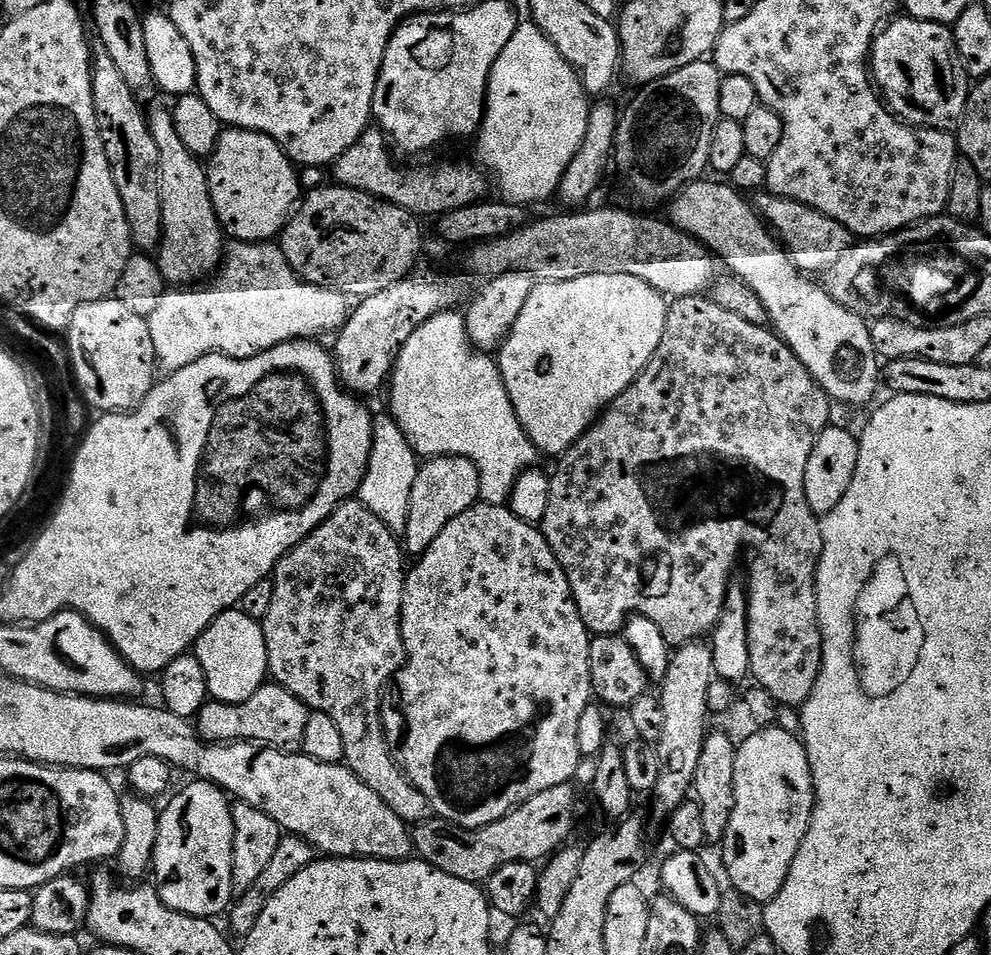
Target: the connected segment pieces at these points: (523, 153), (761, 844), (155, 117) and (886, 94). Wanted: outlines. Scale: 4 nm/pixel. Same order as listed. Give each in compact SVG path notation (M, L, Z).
M522 22L516 27L514 38L506 42L506 50L498 54L498 62L494 62L490 70L484 120L478 133L481 160L479 163L487 169L490 176L492 171L491 179L494 184L496 179L496 184L500 187L499 195L509 204L525 206L540 204L551 196L555 197L560 191L566 166L570 166L574 154L578 154L586 138L589 111L590 97L584 91L580 76L572 69L570 62L566 62L558 46L554 46L548 35L535 24Z
M778 727L753 731L745 740L739 741L736 755L730 764L734 770L734 814L730 814L730 826L722 841L724 864L728 870L731 887L750 899L767 902L773 900L790 874L794 854L806 838L812 811L816 809L816 791L804 741Z
M167 107L156 108L147 113L147 118L160 155L162 238L158 263L169 285L196 286L207 281L219 269L226 251L226 233L218 222L214 202L210 198L205 165L201 157L190 154L182 138L178 138L171 111Z
M907 14L901 17L885 23L872 43L870 71L874 83L884 103L905 124L955 129L966 110L970 77L960 60L952 28L938 22L914 20Z

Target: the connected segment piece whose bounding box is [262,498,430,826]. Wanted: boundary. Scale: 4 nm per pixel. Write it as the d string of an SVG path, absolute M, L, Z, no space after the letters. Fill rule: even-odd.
M358 498L345 500L343 504L333 510L330 518L326 518L326 522L319 524L305 540L298 542L296 548L292 548L276 563L275 573L271 577L274 586L274 602L270 605L270 614L266 614L262 623L264 625L264 637L266 638L268 671L271 679L275 683L281 684L286 690L290 690L290 694L297 696L303 704L308 705L311 711L330 714L330 718L334 718L334 722L338 722L338 730L342 730L342 742L344 743L343 763L359 780L366 782L366 786L370 786L370 790L374 790L374 794L378 794L378 798L382 798L382 802L386 802L386 806L390 806L390 810L394 810L394 814L398 814L398 818L402 818L405 824L409 826L415 826L421 820L429 819L430 805L426 794L422 794L422 790L418 790L418 786L414 786L411 780L404 775L397 757L394 755L394 748L391 748L393 745L390 743L390 737L384 727L384 707L386 704L384 687L387 684L389 687L393 683L396 673L400 671L400 667L408 659L408 651L404 648L404 639L400 629L404 578L406 575L404 560L406 561L406 552L398 539L397 533L388 529L386 522L382 522L382 518L378 518L378 514L371 512Z

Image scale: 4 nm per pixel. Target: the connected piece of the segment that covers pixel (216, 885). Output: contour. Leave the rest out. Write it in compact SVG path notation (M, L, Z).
M209 780L191 781L160 812L158 842L152 855L152 868L156 872L155 887L164 904L185 916L216 918L219 912L227 913L234 900L232 891L232 851L236 826L232 817L230 797L223 788Z

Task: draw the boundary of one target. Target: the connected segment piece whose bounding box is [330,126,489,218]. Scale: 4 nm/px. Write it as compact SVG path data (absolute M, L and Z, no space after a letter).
M369 126L358 138L358 142L354 142L350 150L346 150L336 159L335 164L331 165L330 172L336 175L337 185L358 188L361 192L387 203L397 204L417 218L425 218L424 216L439 218L445 212L458 210L462 206L485 199L487 192L484 191L487 190L489 181L475 163L472 165L463 164L460 160L448 160L437 168L399 168L392 161L391 151L393 152L393 149L390 147L388 137L379 127Z

